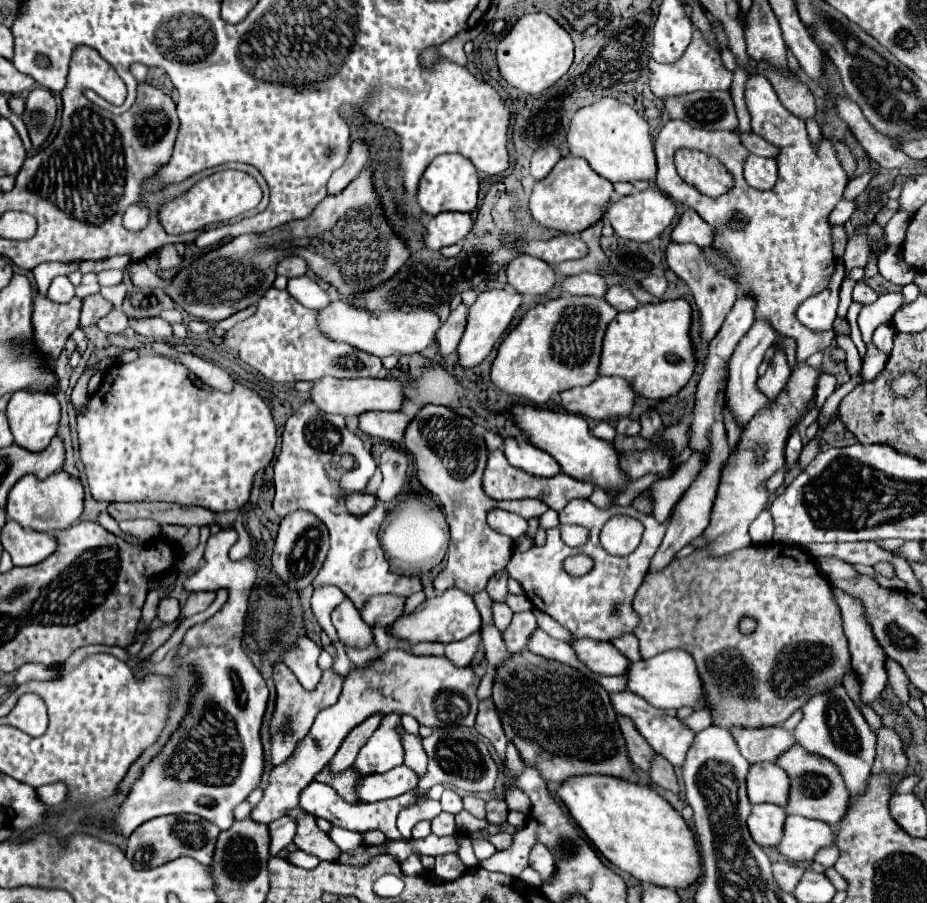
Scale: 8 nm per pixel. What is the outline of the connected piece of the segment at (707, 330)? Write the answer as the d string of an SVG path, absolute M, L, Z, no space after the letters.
M670 241L668 247L666 247L666 261L668 261L668 267L680 277L686 281L686 285L690 287L692 295L694 295L694 303L700 311L700 323L702 323L702 329L700 329L700 337L710 343L716 335L716 331L720 331L728 311L734 307L736 299L738 299L738 287L734 283L732 277L724 277L720 275L714 267L710 267L702 255L702 249L692 245L692 243L674 243Z

